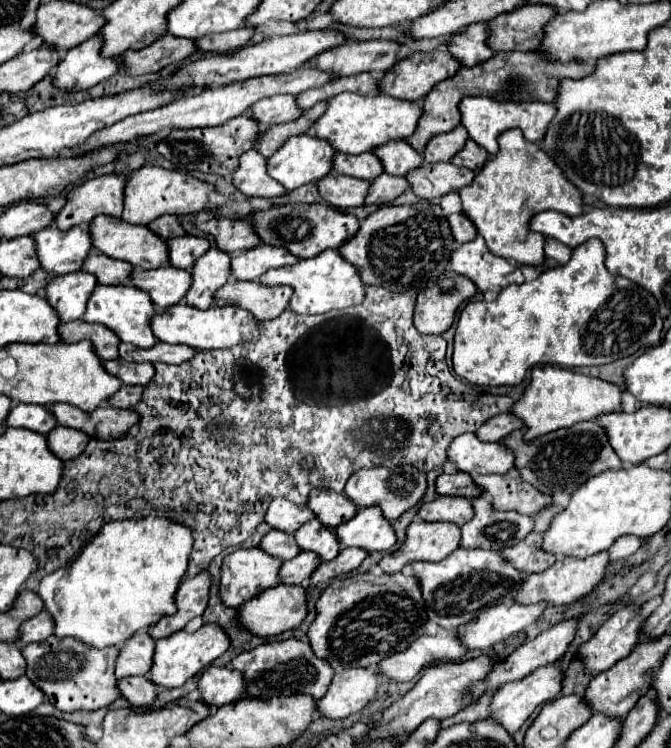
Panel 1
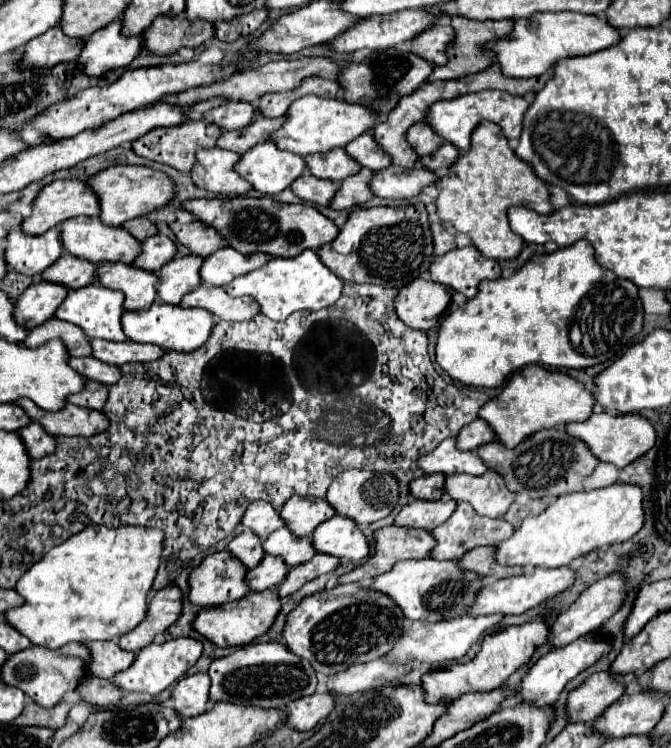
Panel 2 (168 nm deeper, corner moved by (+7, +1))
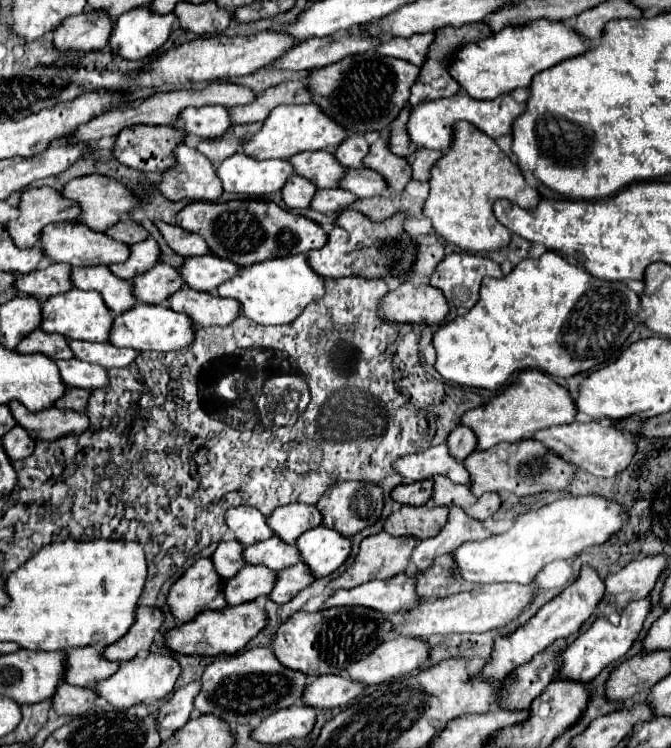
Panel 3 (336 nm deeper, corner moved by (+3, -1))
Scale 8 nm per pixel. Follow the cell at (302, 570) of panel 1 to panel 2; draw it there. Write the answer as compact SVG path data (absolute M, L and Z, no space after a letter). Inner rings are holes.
M263 556L263 560L247 572L247 586L251 592L261 592L279 586L287 576L287 566L279 556Z

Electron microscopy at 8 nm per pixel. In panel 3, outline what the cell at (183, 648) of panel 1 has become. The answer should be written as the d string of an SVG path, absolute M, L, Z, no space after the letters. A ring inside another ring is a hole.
M169 654L137 656L137 658L133 658L133 660L121 662L119 670L117 670L111 678L99 682L97 694L99 694L101 698L105 698L109 704L113 704L115 708L129 708L129 706L133 706L133 704L141 704L141 702L149 702L149 700L155 702L155 700L165 698L165 696L173 690L173 686L175 686L175 682L177 682L179 674L181 674L181 666L179 666L179 662L177 662L173 656L169 656Z

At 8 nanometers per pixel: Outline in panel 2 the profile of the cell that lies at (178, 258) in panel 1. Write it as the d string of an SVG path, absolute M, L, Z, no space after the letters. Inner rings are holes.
M155 234L141 242L141 254L135 258L135 268L143 268L147 272L157 272L165 262L175 258L175 244L161 234Z

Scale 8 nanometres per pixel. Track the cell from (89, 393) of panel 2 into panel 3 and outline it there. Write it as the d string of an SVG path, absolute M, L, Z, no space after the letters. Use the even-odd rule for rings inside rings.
M69 388L67 394L63 398L59 398L59 402L55 402L57 408L67 408L67 410L77 410L83 412L87 408L91 390L79 390L79 388Z

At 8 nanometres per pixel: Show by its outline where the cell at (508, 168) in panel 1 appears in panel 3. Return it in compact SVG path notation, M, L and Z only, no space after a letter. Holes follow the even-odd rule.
M459 122L455 126L455 142L449 152L439 158L431 170L431 192L423 206L423 214L431 218L435 232L467 252L495 252L511 242L511 232L501 226L493 214L493 204L497 198L505 198L521 208L533 210L541 202L541 196L531 188L523 172L509 156L479 128L469 122Z

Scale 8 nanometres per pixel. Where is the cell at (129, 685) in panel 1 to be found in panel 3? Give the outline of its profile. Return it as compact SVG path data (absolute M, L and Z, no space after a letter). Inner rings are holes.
M63 682L53 696L53 710L57 714L69 714L69 716L85 714L95 706L97 698L99 696L95 694L93 688L81 688Z

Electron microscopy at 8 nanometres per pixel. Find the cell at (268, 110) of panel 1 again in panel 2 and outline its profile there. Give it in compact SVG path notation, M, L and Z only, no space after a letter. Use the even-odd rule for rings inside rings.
M227 102L221 104L219 108L213 108L203 118L217 124L221 130L241 130L257 118L257 108L255 104L247 102Z

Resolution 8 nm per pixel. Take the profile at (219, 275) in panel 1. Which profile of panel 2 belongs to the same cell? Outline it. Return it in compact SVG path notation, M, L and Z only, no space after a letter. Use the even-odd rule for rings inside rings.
M175 256L155 276L159 276L157 298L167 304L179 304L185 294L199 286L199 268L203 258Z

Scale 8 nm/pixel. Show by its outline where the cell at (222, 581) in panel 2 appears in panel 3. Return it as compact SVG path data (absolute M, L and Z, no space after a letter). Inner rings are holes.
M199 558L191 568L187 568L185 574L171 586L167 602L169 602L169 608L171 608L173 616L179 622L193 620L199 612L205 612L205 610L223 610L223 608L227 608L227 600L223 596L223 580L219 578L219 574L215 570L213 560L211 558Z

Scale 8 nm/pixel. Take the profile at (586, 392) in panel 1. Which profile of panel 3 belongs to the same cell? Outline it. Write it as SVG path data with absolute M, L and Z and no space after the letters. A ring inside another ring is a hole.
M521 370L517 380L509 384L505 392L495 396L485 406L479 406L463 414L461 424L469 426L477 434L479 450L489 450L501 442L519 442L531 438L539 430L569 424L575 420L575 416L575 400L567 388L553 382L553 378L549 374L543 374L541 370Z

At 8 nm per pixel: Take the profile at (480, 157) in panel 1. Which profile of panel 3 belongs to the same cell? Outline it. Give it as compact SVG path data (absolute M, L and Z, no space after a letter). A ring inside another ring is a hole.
M419 148L415 154L411 154L407 160L409 160L411 168L413 168L413 178L415 180L429 180L433 164L441 156L443 156L443 152L439 152L439 150L427 150L427 148Z

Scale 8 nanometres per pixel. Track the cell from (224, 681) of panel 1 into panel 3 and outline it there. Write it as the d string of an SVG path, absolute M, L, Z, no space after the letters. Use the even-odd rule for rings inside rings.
M191 682L187 686L181 686L179 690L175 690L171 700L165 702L157 712L159 726L165 730L171 730L171 732L181 728L189 720L193 708L195 708L193 702L195 702L199 690L201 690L201 682Z

